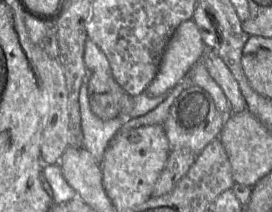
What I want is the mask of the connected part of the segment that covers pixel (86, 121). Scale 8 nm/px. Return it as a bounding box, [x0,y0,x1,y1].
[79,74,130,166]

